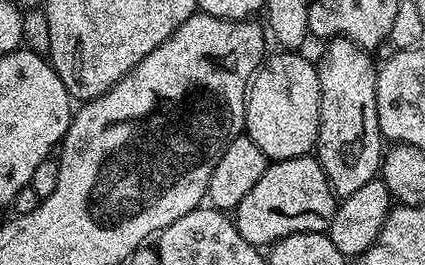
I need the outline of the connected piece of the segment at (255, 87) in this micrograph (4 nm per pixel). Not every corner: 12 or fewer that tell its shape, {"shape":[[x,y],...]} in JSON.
{"shape":[[279,51],[245,97],[246,136],[268,159],[319,140],[319,70]]}

